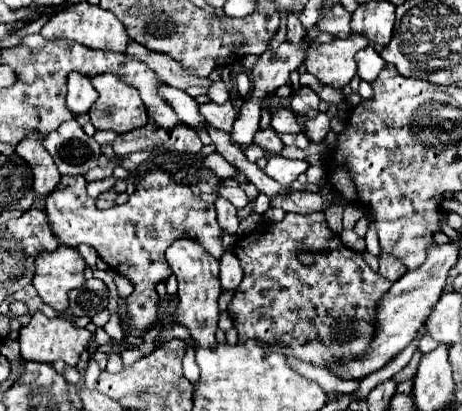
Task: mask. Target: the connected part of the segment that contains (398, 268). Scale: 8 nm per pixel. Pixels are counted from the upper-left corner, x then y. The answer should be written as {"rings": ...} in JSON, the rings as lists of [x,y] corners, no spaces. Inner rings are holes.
{"rings":[[[381,251],[381,255],[379,255],[379,273],[383,277],[389,277],[391,281],[397,281],[405,271],[407,271],[407,267],[399,257],[395,257],[387,251]]]}

